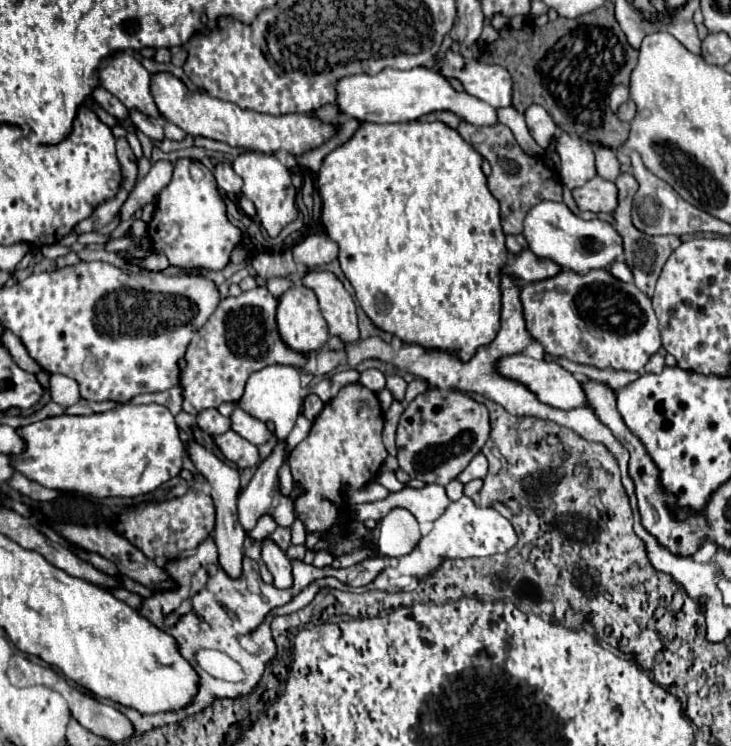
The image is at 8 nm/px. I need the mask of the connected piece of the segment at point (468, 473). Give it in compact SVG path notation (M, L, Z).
M483 453L475 455L473 461L465 467L465 471L461 471L461 475L457 477L461 483L469 483L473 479L483 479L487 475L487 457Z

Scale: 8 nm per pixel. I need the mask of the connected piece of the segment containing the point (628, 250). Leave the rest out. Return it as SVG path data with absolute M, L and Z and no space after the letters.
M621 173L617 179L615 179L615 185L619 189L619 207L615 209L613 217L615 217L615 229L617 233L623 237L623 247L625 247L625 261L629 263L633 275L635 275L635 285L647 295L647 297L653 297L653 291L655 291L655 283L657 283L657 277L665 265L665 261L669 259L669 255L681 245L681 239L679 237L673 237L673 235L663 235L663 237L649 237L641 231L637 231L631 223L631 201L633 201L633 195L637 193L637 179L631 175L631 173Z

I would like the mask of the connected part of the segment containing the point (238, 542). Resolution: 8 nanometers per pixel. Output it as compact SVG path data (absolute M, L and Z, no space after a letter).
M189 441L187 453L193 461L193 465L197 467L197 471L207 479L207 483L211 485L211 497L215 503L215 511L217 511L217 519L215 519L215 529L213 529L213 539L217 543L219 549L219 563L225 569L225 573L229 577L239 577L241 575L241 559L243 559L243 539L245 539L245 531L237 519L237 497L239 497L239 471L227 463L223 463L221 459L217 459L213 453L209 453L205 447L201 447L195 441Z

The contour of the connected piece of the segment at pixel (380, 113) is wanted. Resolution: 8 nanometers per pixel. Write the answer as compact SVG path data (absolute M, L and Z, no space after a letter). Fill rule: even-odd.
M415 67L407 71L399 69L383 69L377 75L351 75L337 81L337 111L347 117L353 117L357 121L369 121L369 123L397 123L397 121L415 121L421 115L427 115L431 111L453 111L461 119L473 123L473 125L493 125L497 123L495 109L477 97L471 97L469 93L461 91L457 93L445 77L439 73L433 73L425 67Z

